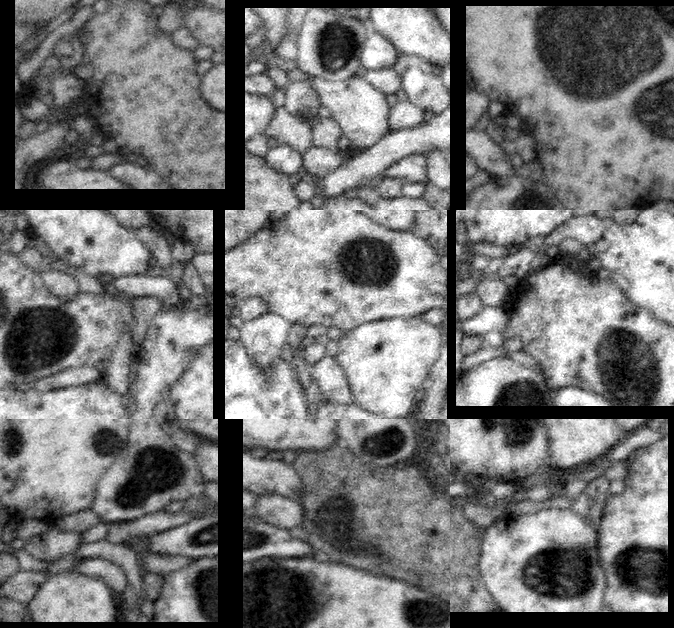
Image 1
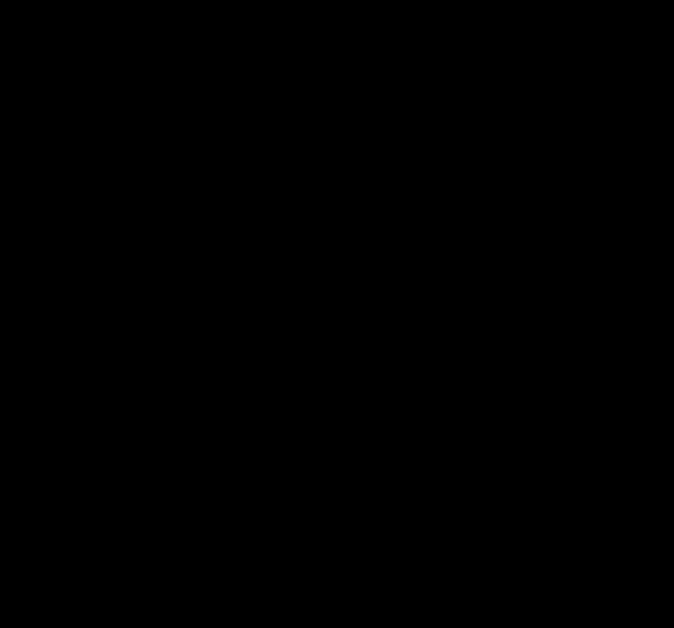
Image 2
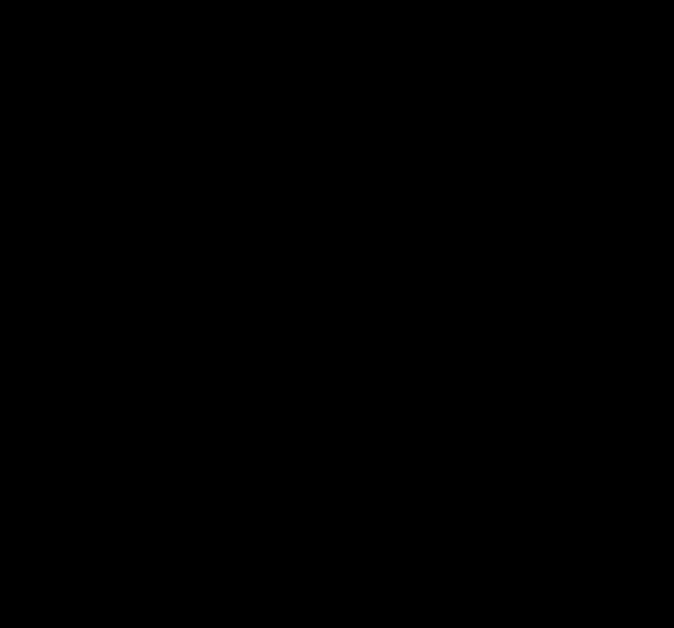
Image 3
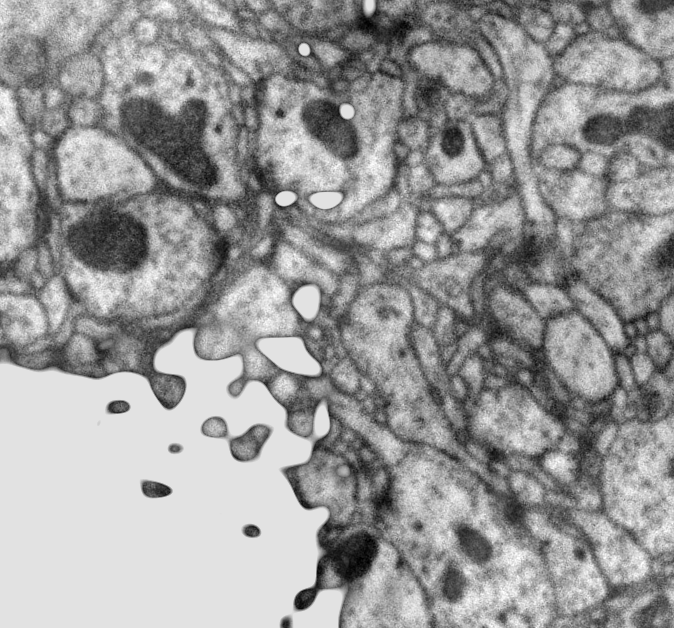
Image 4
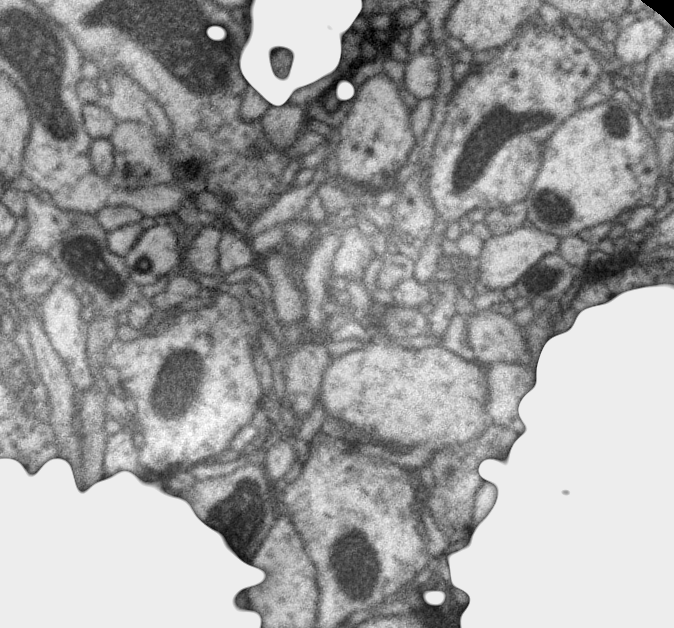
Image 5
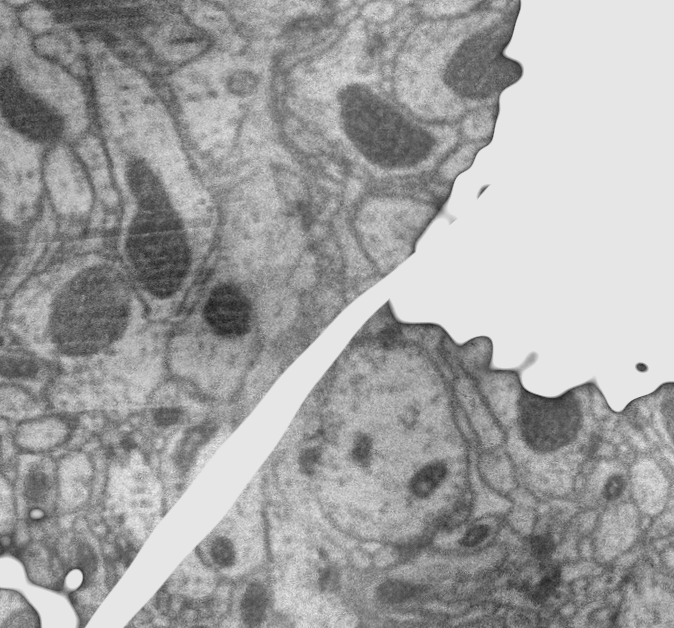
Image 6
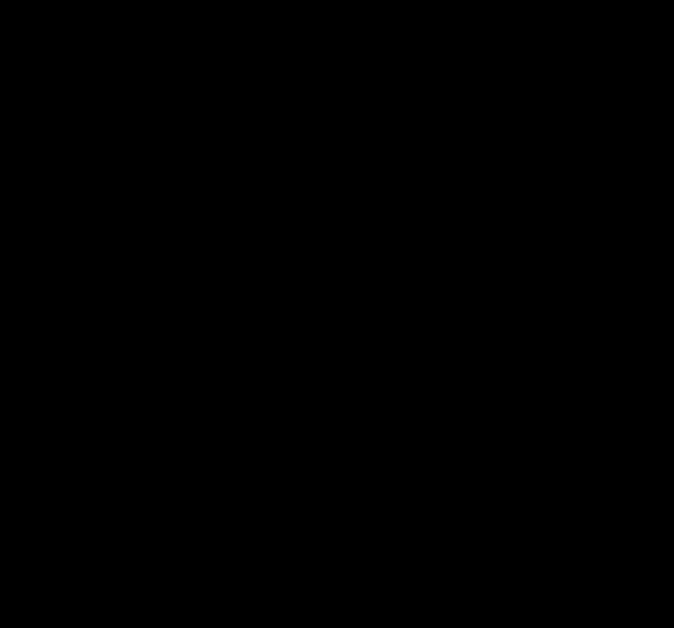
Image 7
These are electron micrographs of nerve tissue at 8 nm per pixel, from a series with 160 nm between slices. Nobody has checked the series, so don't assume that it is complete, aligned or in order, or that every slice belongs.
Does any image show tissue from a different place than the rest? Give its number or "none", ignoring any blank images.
6

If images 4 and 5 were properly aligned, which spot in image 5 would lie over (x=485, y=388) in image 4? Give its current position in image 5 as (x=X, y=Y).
(x=351, y=148)

